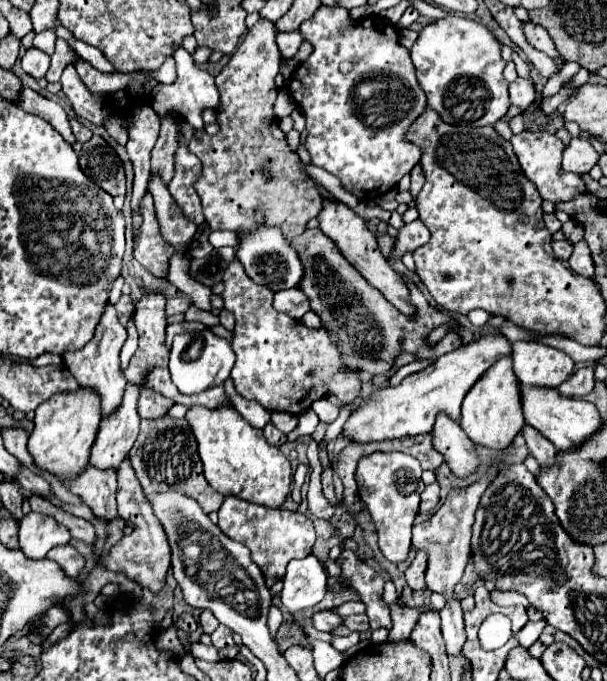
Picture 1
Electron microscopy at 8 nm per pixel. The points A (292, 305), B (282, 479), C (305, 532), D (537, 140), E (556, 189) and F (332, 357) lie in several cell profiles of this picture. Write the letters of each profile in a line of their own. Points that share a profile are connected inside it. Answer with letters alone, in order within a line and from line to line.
A
B
C
D E
F

